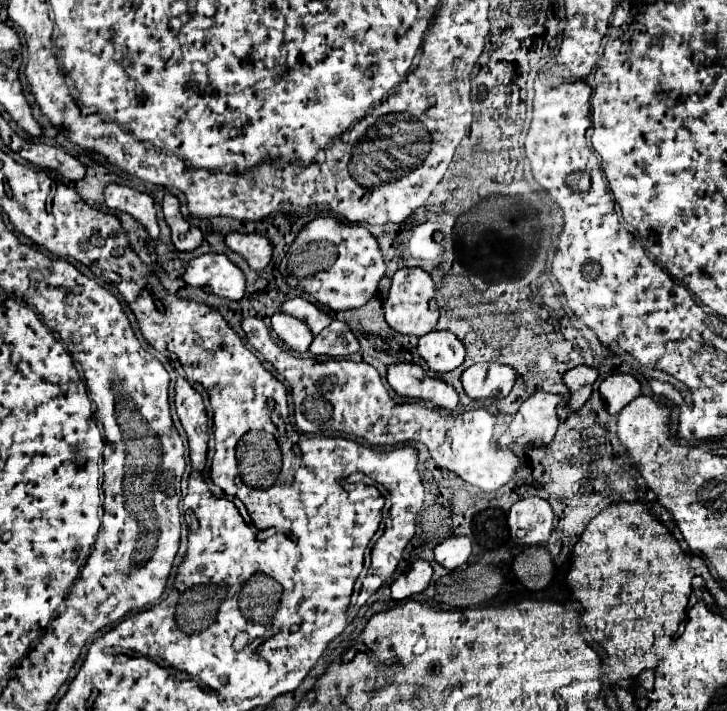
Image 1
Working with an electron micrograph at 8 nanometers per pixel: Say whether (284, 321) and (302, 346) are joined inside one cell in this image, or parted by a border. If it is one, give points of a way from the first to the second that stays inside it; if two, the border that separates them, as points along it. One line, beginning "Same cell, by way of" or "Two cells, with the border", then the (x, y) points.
Same cell, by way of (290, 335)

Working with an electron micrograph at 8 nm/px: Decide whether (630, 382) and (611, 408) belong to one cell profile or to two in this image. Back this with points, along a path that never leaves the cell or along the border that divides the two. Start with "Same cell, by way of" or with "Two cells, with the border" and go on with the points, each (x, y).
Same cell, by way of (622, 394)

